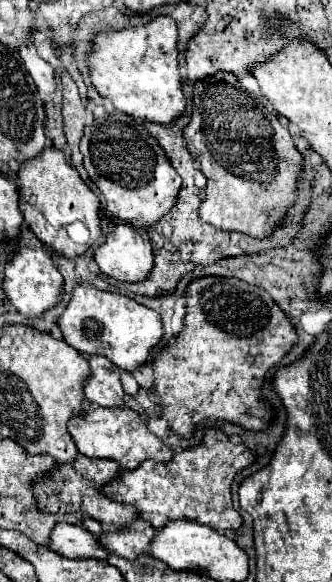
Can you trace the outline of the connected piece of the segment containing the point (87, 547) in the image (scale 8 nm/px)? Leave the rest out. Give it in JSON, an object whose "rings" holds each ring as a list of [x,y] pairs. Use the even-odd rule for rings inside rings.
{"rings":[[[60,523],[56,529],[52,529],[52,537],[48,537],[48,549],[54,553],[60,553],[62,557],[74,559],[74,557],[96,557],[106,561],[106,551],[98,545],[96,537],[86,531],[80,525]]]}

